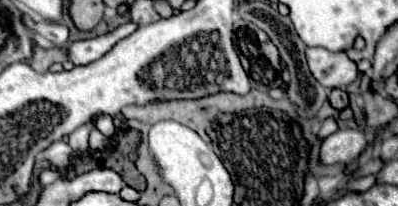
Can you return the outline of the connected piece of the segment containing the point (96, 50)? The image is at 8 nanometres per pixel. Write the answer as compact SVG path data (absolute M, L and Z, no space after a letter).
M129 22L129 24L123 24L123 26L119 26L117 30L105 34L105 36L97 36L97 38L91 38L91 40L71 42L71 44L65 46L67 56L69 56L69 60L71 60L75 66L79 66L79 64L89 64L91 60L97 60L99 56L103 56L105 52L109 52L115 42L119 42L119 40L125 38L125 36L129 36L135 28L137 28L137 24Z

